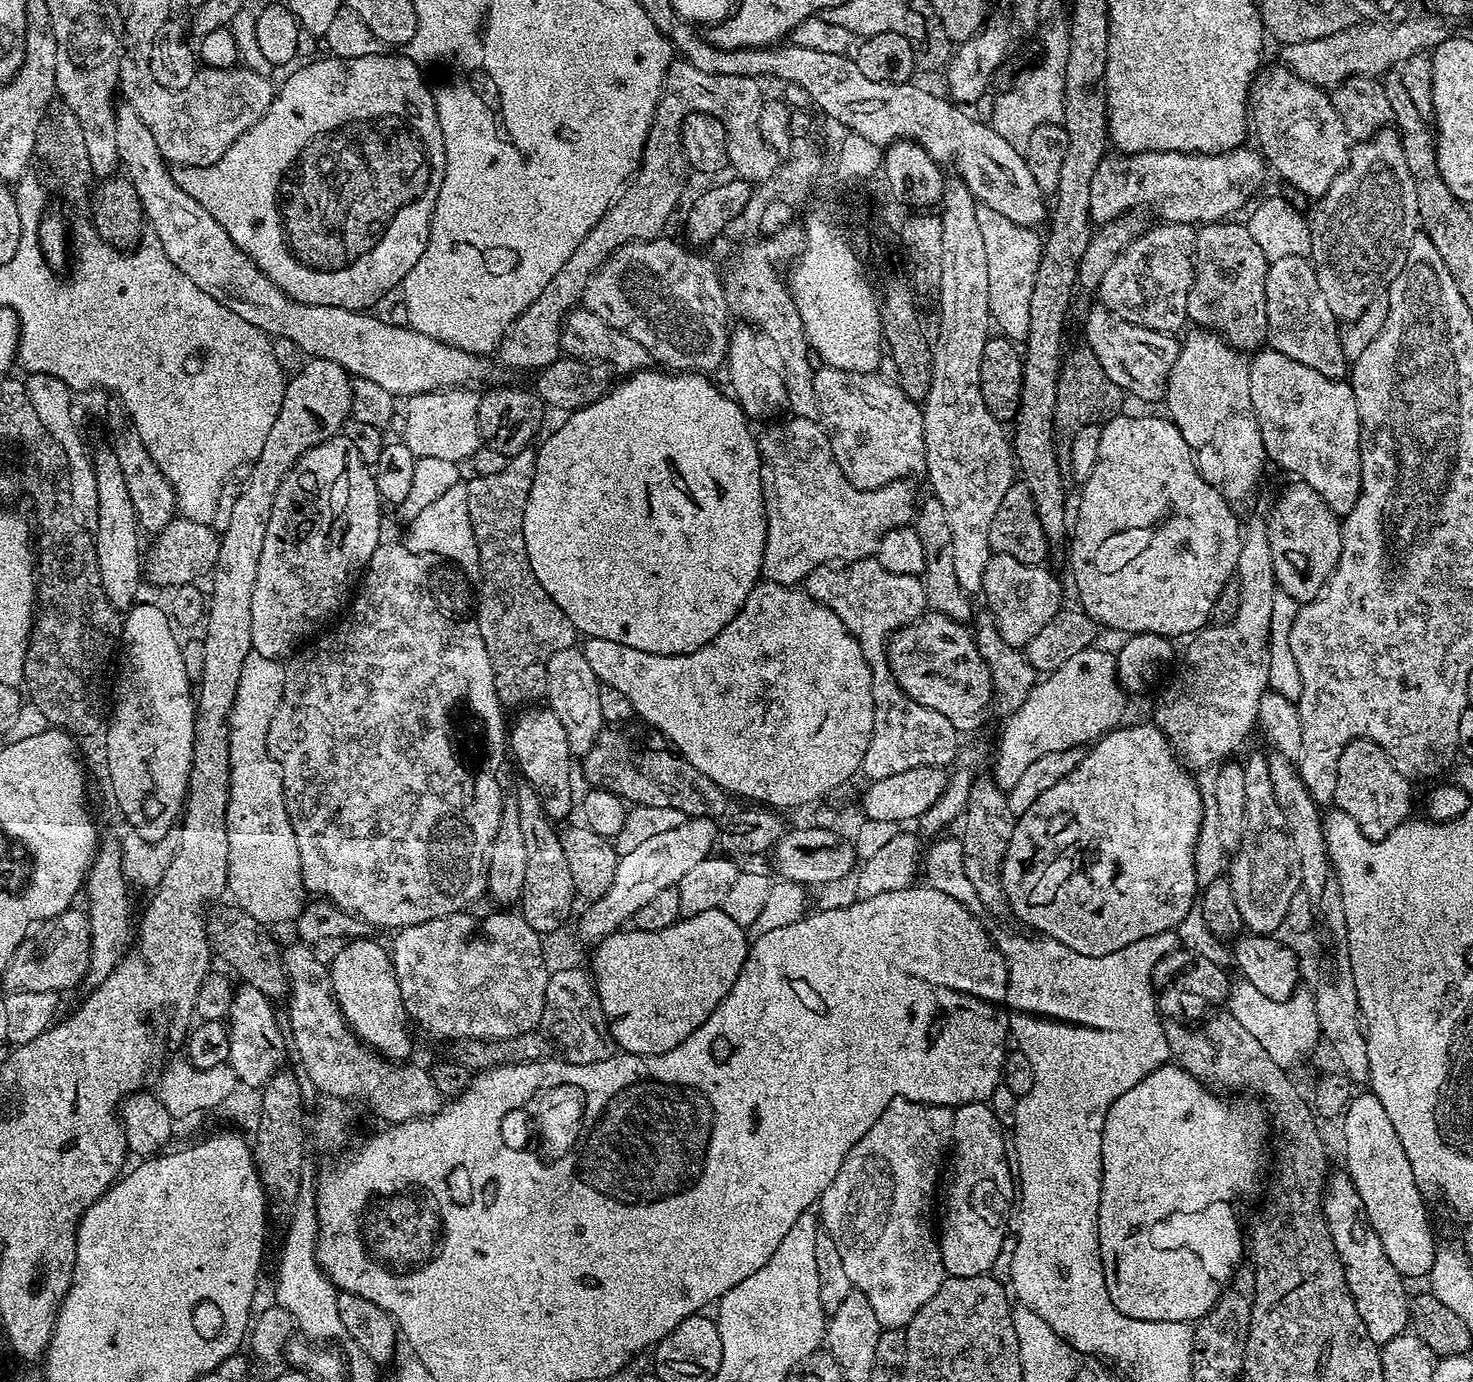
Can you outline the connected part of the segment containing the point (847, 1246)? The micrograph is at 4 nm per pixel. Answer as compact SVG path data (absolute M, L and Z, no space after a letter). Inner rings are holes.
M903 1098L893 1100L891 1106L880 1115L878 1122L874 1122L874 1126L870 1126L870 1130L866 1130L866 1134L862 1134L862 1138L858 1138L855 1146L848 1151L838 1174L834 1174L834 1182L830 1182L830 1186L826 1186L826 1190L820 1195L818 1201L819 1223L822 1225L823 1231L827 1232L829 1238L838 1246L838 1254L842 1254L842 1267L846 1269L846 1275L850 1277L853 1289L863 1294L866 1302L870 1302L870 1306L874 1306L874 1314L878 1314L881 1329L899 1328L903 1330L907 1328L908 1323L914 1318L914 1314L918 1314L918 1310L922 1310L922 1306L926 1306L926 1302L930 1302L930 1298L934 1298L934 1294L938 1294L940 1284L946 1279L944 1264L940 1260L938 1232L934 1227L934 1220L932 1224L932 1199L936 1196L936 1183L940 1180L940 1167L943 1164L945 1167L946 1157L950 1152L952 1131L954 1130L952 1114L953 1109L943 1108L940 1104L919 1104Z

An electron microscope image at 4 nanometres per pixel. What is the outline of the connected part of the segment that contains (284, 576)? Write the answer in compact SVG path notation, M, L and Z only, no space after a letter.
M334 435L328 440L323 440L320 444L315 444L312 448L307 448L296 459L295 466L286 474L282 486L278 486L278 494L274 498L274 506L272 507L270 526L266 526L266 538L262 542L262 558L258 558L258 578L254 582L254 598L250 602L253 653L277 661L281 658L291 657L297 651L298 645L296 643L299 640L305 639L304 641L307 641L309 639L309 637L307 638L308 632L304 628L318 623L319 620L326 619L327 616L334 615L336 611L339 613L349 603L358 581L364 575L364 569L367 568L370 558L374 554L374 550L379 548L382 543L382 537L380 537L380 506L382 507L382 499L376 489L376 477L370 471L369 465L358 454L358 446L354 446L354 442L350 442L348 436Z

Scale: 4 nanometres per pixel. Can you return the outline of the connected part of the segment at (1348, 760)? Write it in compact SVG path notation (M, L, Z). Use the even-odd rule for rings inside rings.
M1352 740L1336 763L1334 804L1339 811L1350 814L1371 840L1386 838L1400 824L1409 819L1412 812L1412 788L1409 777L1402 775L1394 762L1372 740Z

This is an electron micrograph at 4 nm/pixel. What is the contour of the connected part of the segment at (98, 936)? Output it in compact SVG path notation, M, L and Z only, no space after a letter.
M117 846L99 847L85 877L84 899L91 930L91 956L83 985L97 988L127 956L131 944L130 934L130 885L122 873L122 853Z

